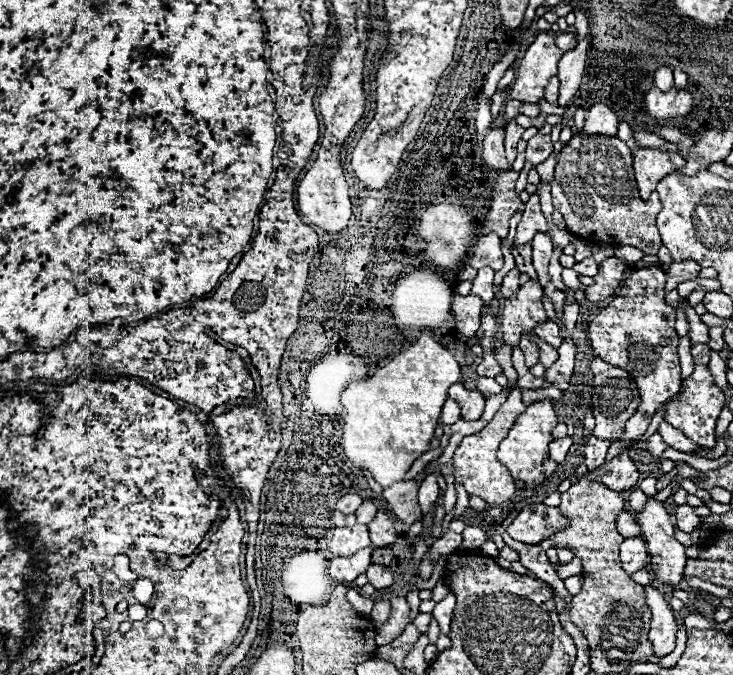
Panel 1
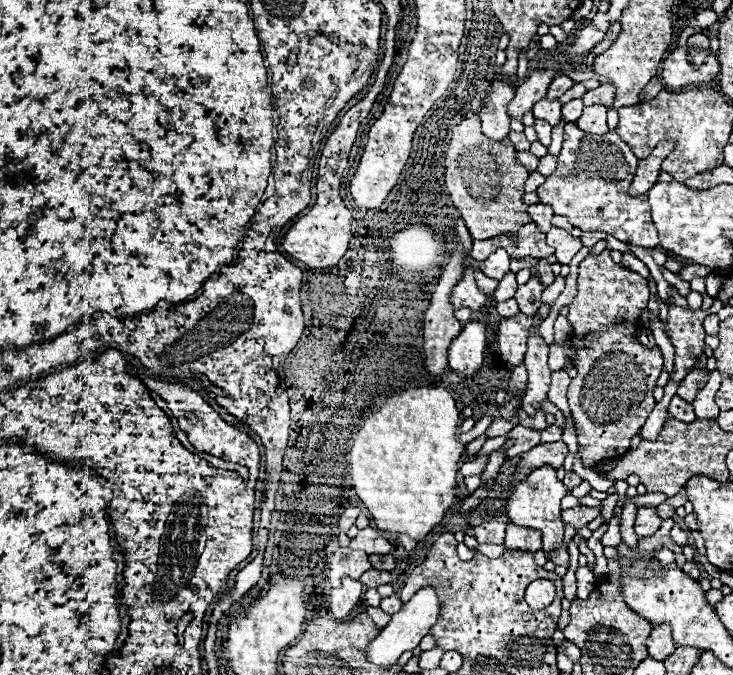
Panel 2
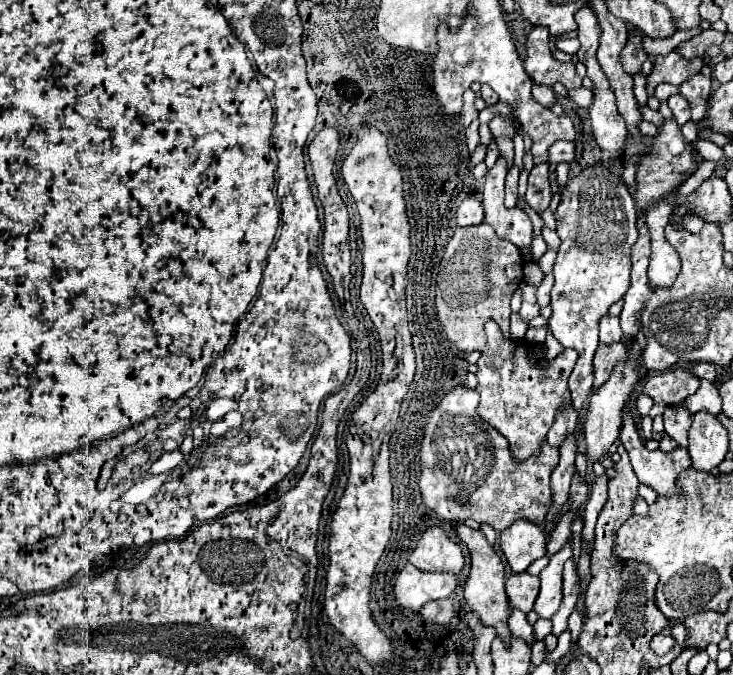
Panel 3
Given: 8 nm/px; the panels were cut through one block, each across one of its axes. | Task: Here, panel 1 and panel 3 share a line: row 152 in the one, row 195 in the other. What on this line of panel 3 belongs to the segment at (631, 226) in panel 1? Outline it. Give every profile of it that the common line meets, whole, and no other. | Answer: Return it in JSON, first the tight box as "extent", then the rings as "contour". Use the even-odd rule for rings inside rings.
{"extent":[548,162,638,410],"contour":[[[598,162],[594,166],[584,168],[578,176],[570,178],[568,184],[560,190],[560,206],[554,212],[556,218],[556,234],[560,236],[560,248],[558,258],[554,262],[554,286],[552,286],[552,316],[548,322],[548,328],[552,330],[554,338],[572,350],[580,354],[574,372],[570,374],[570,396],[576,410],[582,410],[588,394],[592,392],[592,356],[598,346],[598,320],[602,314],[608,312],[608,308],[622,300],[622,294],[630,288],[630,248],[638,240],[638,210],[636,202],[622,178],[620,164],[618,162]]]}

